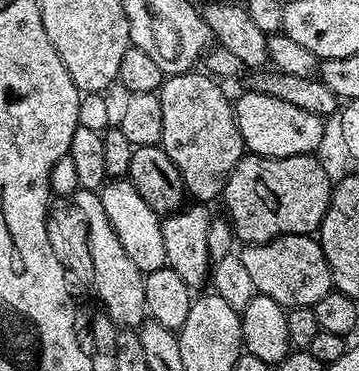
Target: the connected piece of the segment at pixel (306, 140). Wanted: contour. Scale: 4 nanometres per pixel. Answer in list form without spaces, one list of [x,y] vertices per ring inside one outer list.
[[[245,91],[233,102],[234,118],[240,127],[242,144],[255,157],[291,157],[292,155],[310,155],[322,141],[326,129],[323,118],[312,111],[304,111],[304,107],[296,107],[292,103],[284,103],[284,99],[276,99],[272,95],[264,95],[253,91]]]

